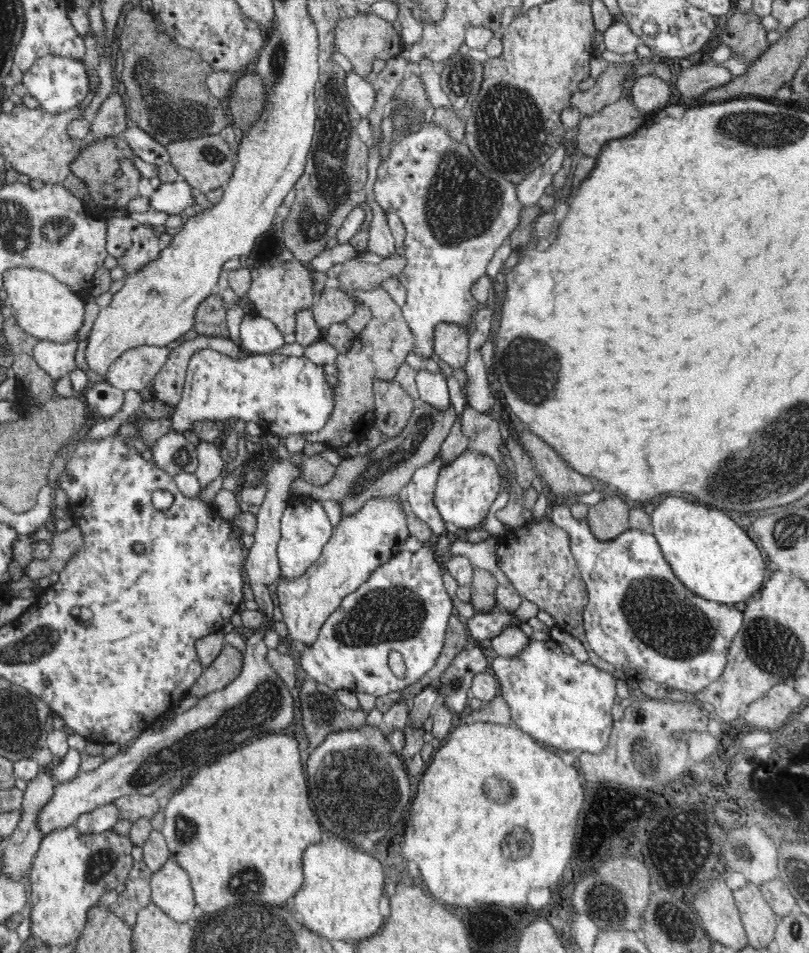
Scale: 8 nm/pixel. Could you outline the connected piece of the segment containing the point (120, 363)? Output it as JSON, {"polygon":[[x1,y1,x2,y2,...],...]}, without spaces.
{"polygon":[[158,346,132,348,110,366,106,379,122,392,134,389,139,393,168,362,170,352,172,350]]}

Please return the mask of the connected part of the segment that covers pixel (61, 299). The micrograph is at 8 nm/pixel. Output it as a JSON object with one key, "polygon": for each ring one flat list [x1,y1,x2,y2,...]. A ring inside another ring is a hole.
{"polygon":[[10,267,1,274,1,280,12,314,26,334,36,340,51,340,61,344,78,336,84,323,84,302,67,284,60,282,49,272,34,267]]}

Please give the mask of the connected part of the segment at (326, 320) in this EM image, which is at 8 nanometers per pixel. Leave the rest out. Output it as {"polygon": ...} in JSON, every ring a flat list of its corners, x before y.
{"polygon":[[325,288,313,303,316,325,324,332,332,324,345,323,354,314,354,303,342,289]]}

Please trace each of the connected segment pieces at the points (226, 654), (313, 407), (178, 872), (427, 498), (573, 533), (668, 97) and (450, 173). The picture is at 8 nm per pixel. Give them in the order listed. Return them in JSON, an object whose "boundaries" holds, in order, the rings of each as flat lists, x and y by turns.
{"boundaries":[[[225,642,218,656,207,667,203,667,198,680,188,688,187,694,200,698,224,688,238,676,242,665,242,651]],[[198,350,188,362,180,404,171,414,171,428,185,431,197,420,223,422,224,418,240,418,256,422,261,430,271,437,287,437,289,434,311,434,324,428,330,412,334,410,334,390,324,378,324,368,310,362,310,358,294,358,280,354,244,354,228,357,216,350]],[[170,854,167,861,150,880,151,902,172,919,195,926,204,914,196,903,189,875,174,855]],[[438,453,428,464,414,472,405,486,406,499,410,509,422,522,426,522,434,536,447,534,444,519,435,505,435,486,442,468,442,454]],[[550,501,548,513,569,538,569,547,585,582,589,603,583,615,583,627,589,647,606,662,629,674,630,677,644,677,662,682,670,688,688,690,695,694,707,684,715,681,726,666,732,641,738,634,743,621,743,611,736,606,722,606,716,600,704,599,690,591,672,571,664,558,656,537,650,531,626,529,609,541,598,539,588,520,576,520,568,504]],[[656,75,634,79,626,93,631,97,634,106,644,113,666,106,673,108,677,104,670,83]],[[429,120,424,123,424,128,420,128,419,132,412,132,412,135,404,136,404,134,402,134,402,136,398,136,398,134,396,134,396,138,392,140,394,146,390,148,388,158,386,158,385,161,380,161,373,187,378,205,386,211,396,213,400,217,400,220,405,224,406,238,403,245,407,263,404,270,397,276,406,289,404,304,401,305,401,316,404,318,406,325,408,325,408,329,412,331,412,338,414,340,413,354,418,356,418,358,422,358,422,360,424,360,424,358,431,358,435,353,434,340,437,326,447,323,471,327,474,312,479,306,474,295,470,293,470,288,472,288,472,285,479,276,486,273,486,265,494,256,494,252,496,252,497,248,502,246,502,242,504,242,506,238,509,238,511,232,516,228,520,218,519,213,523,207,517,201,516,184,504,180,504,177,498,173,481,167,477,162,476,157,474,157,470,152,469,147,464,142,448,137,448,133,446,133,442,127,434,125,433,121]]]}

